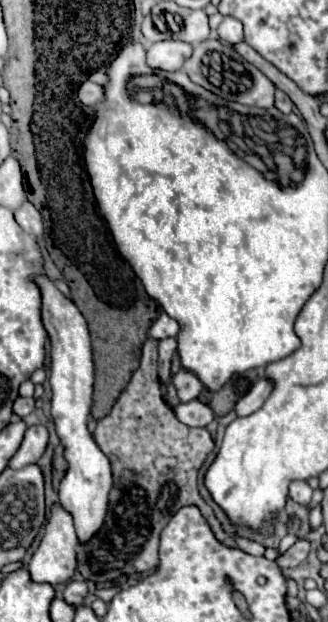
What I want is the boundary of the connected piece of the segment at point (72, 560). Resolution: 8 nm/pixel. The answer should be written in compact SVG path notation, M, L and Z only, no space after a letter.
M54 503L50 507L50 519L46 523L46 531L44 537L38 545L38 549L34 551L28 569L32 575L32 581L38 583L50 583L50 585L58 585L58 583L66 583L70 581L70 577L77 571L77 549L80 545L76 531L74 531L74 523L72 523L72 515L60 505Z

